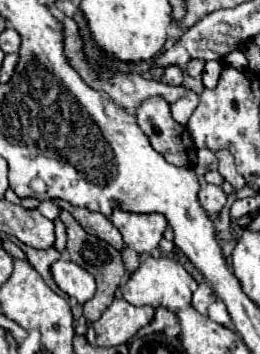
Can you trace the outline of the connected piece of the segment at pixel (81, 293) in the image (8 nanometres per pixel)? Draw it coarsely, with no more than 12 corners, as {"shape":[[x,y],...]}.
{"shape":[[70,260],[52,264],[56,286],[84,304],[96,292],[92,274]]}

